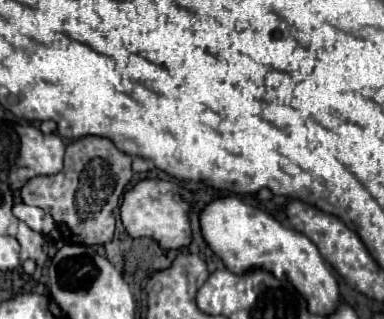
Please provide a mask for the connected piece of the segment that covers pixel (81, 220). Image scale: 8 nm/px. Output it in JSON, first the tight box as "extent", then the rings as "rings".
{"extent":[20,136,132,244],"rings":[[[84,136],[66,146],[64,168],[58,174],[36,176],[20,190],[22,202],[50,210],[64,242],[68,244],[106,244],[114,238],[116,220],[112,210],[120,204],[126,184],[132,178],[132,158],[118,150],[112,140]]]}

